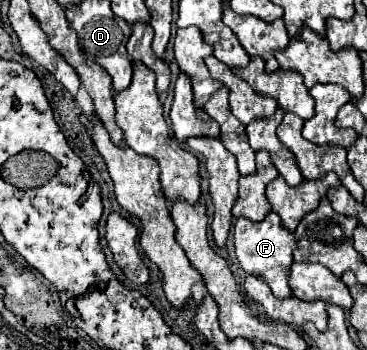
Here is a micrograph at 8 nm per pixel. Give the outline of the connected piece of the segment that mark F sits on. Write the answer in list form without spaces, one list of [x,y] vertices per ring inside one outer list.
[[[270,212],[260,222],[236,220],[236,224],[234,224],[234,246],[236,246],[236,258],[240,262],[240,268],[246,274],[262,276],[268,282],[268,286],[272,288],[276,298],[292,296],[292,290],[288,286],[288,268],[292,264],[292,252],[296,248],[296,240],[294,240],[294,234],[290,230],[284,230],[278,214]]]

